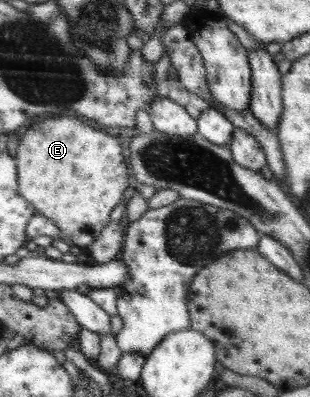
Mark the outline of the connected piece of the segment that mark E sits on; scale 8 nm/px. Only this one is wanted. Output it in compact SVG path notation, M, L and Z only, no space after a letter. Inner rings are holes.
M74 116L45 118L27 125L18 144L16 164L20 164L20 192L32 200L40 214L58 225L64 237L72 239L74 246L83 249L95 243L98 234L103 233L102 228L108 226L110 212L118 206L124 190L128 188L128 170L116 133L111 134L104 128L97 128Z

